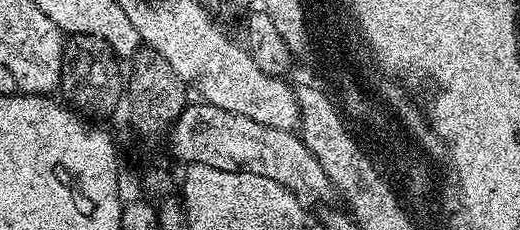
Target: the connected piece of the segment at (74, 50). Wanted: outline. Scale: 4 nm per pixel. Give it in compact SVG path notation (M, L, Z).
M70 35L63 43L59 81L59 90L64 94L62 97L69 103L70 109L80 116L90 116L92 119L109 117L118 108L119 101L122 103L125 98L125 70L119 65L120 59L99 36Z

